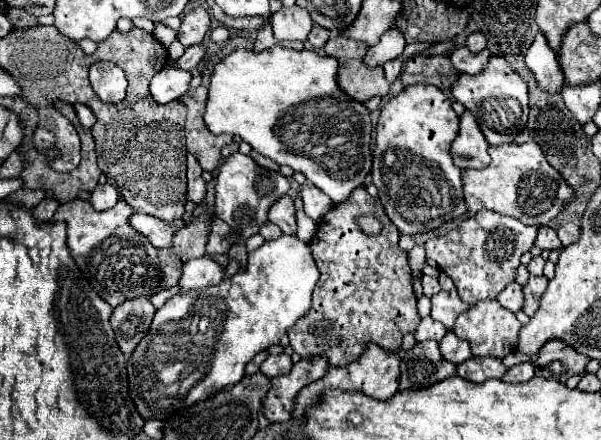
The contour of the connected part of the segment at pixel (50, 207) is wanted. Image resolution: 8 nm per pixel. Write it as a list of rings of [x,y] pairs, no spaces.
[[[44,198],[36,208],[34,208],[34,218],[40,222],[48,222],[52,220],[56,208],[60,206],[60,202],[56,202],[56,198]]]

